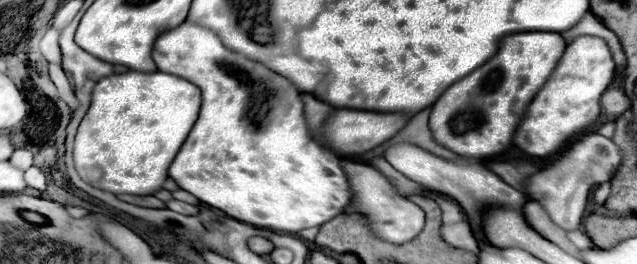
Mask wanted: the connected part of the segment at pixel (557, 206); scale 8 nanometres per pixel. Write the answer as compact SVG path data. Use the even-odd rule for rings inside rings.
M589 132L581 136L561 160L549 166L549 170L539 170L537 174L529 176L525 182L525 192L531 200L539 202L547 210L547 214L557 226L561 226L563 230L575 230L581 224L591 186L595 182L611 180L615 170L621 166L621 160L621 148L617 148L613 140L603 138L597 132Z

